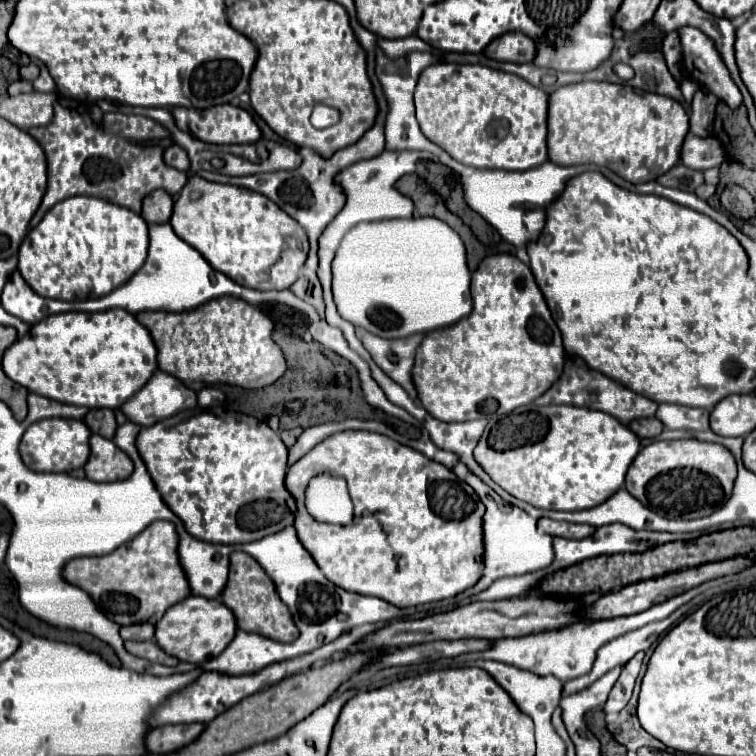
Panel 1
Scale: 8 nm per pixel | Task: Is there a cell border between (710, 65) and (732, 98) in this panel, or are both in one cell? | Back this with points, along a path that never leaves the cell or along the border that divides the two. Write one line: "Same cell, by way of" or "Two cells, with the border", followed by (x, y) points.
Same cell, by way of (722, 81)

